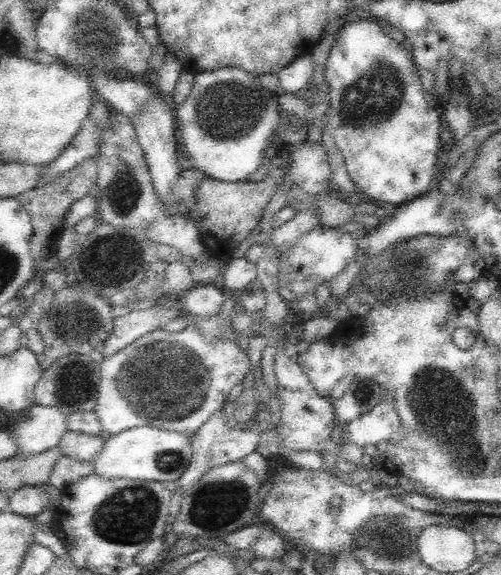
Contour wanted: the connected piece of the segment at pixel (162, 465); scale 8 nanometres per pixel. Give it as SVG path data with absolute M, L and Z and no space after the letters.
M143 425L130 428L104 440L93 460L93 473L107 480L128 479L177 483L190 464L192 448L190 436Z

